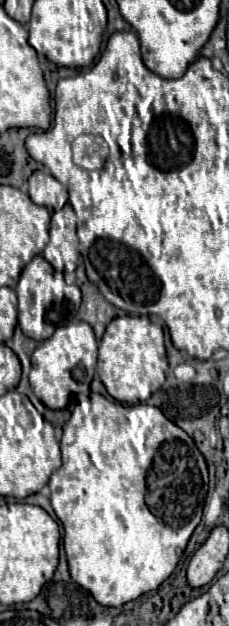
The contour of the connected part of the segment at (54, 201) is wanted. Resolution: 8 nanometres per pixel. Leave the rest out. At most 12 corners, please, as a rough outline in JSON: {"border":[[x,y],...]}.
{"border":[[36,170],[28,180],[34,204],[52,212],[68,202],[66,190],[52,174]]}

